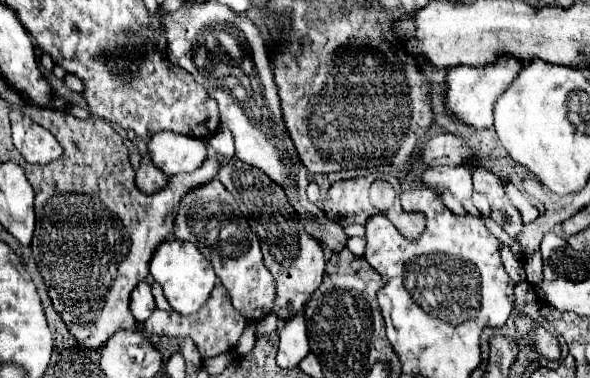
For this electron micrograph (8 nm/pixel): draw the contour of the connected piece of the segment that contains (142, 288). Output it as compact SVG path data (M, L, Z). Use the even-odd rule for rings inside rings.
M140 282L130 296L130 310L132 316L136 318L138 324L144 324L148 320L148 316L154 312L156 304L154 304L154 296L152 296L152 288L148 282Z

